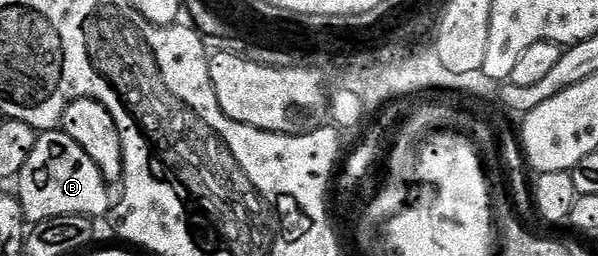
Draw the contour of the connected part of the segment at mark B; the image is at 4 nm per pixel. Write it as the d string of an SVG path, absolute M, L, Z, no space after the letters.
M63 130L37 135L36 145L34 150L30 150L30 158L26 158L26 166L20 171L18 183L18 199L29 225L63 216L97 218L109 215L108 181L98 166L94 166L90 154L86 154L86 150L82 150L82 146L78 146L78 142L74 142L74 138L70 138Z

